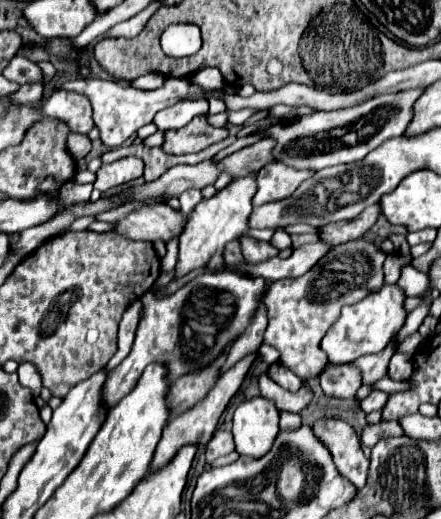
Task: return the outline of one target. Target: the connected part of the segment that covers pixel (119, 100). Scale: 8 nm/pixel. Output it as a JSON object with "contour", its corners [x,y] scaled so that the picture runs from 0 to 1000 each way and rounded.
{"contour":[[[197,150],[197,154],[166,154],[143,162],[147,173],[170,173],[179,181],[193,181],[206,200],[211,200],[211,224],[215,239],[229,250],[229,270],[247,285],[274,281],[297,258],[306,258],[320,243],[347,235],[351,216],[410,197],[410,193],[447,193],[474,181],[478,173],[456,170],[451,162],[438,162],[429,150],[379,150],[374,162],[356,173],[315,173],[302,166],[274,166],[270,158],[256,154],[220,154],[220,150]]]}

